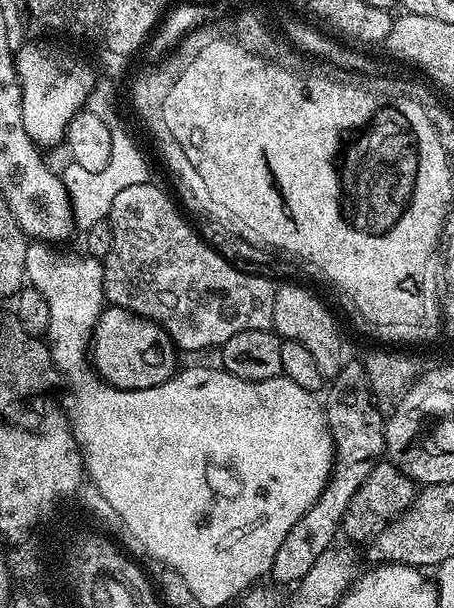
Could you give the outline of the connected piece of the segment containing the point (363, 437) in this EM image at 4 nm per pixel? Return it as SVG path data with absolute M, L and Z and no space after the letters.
M346 360L339 375L332 378L328 389L329 402L326 400L323 408L325 419L329 422L329 433L333 436L333 469L319 499L306 511L303 519L299 519L299 523L295 523L291 531L287 531L287 539L283 539L279 551L275 551L271 577L278 581L278 586L296 586L297 582L303 579L303 575L311 571L315 559L319 559L323 551L331 548L334 544L333 536L338 536L342 532L341 520L351 503L351 495L355 495L355 491L363 487L367 475L371 475L378 461L386 456L386 418L372 390L369 389L364 364L360 360Z

